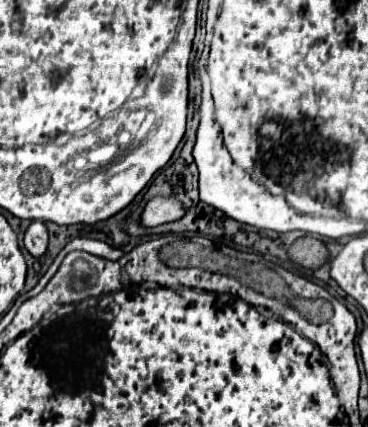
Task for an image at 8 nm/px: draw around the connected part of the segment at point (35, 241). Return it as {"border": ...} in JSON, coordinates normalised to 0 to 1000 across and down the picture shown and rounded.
{"border":[[[90,518],[68,541],[68,583],[90,602],[111,602],[128,583],[128,532],[117,518]]]}

